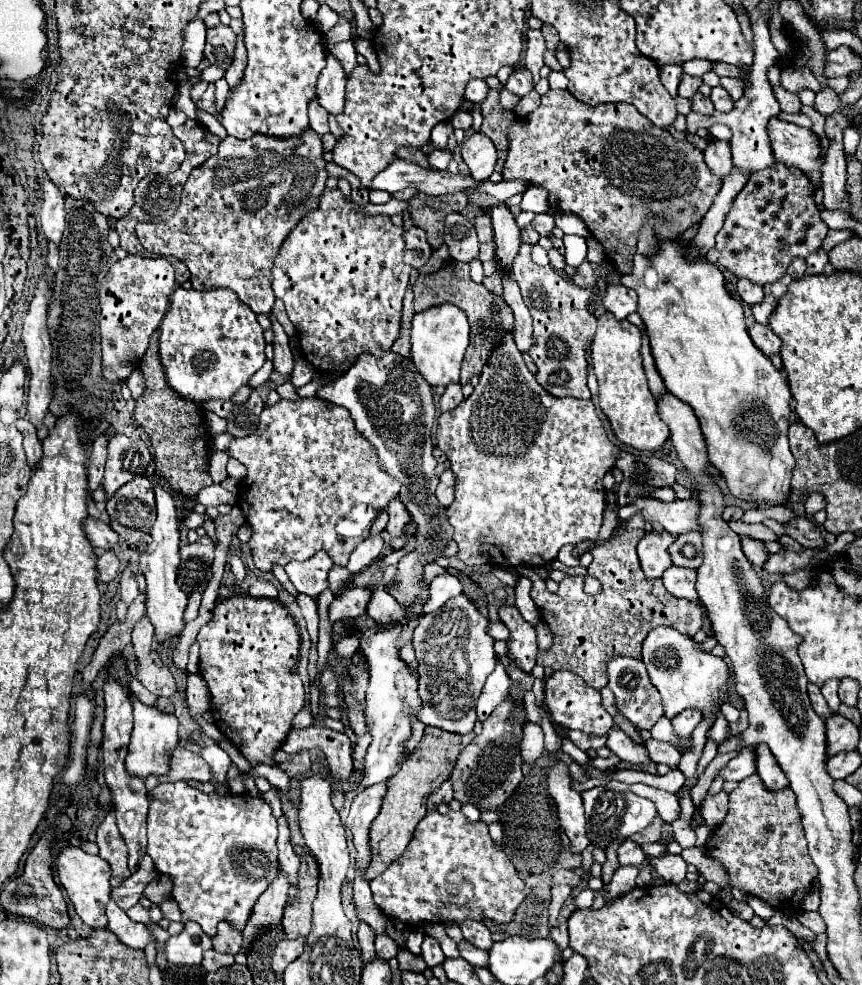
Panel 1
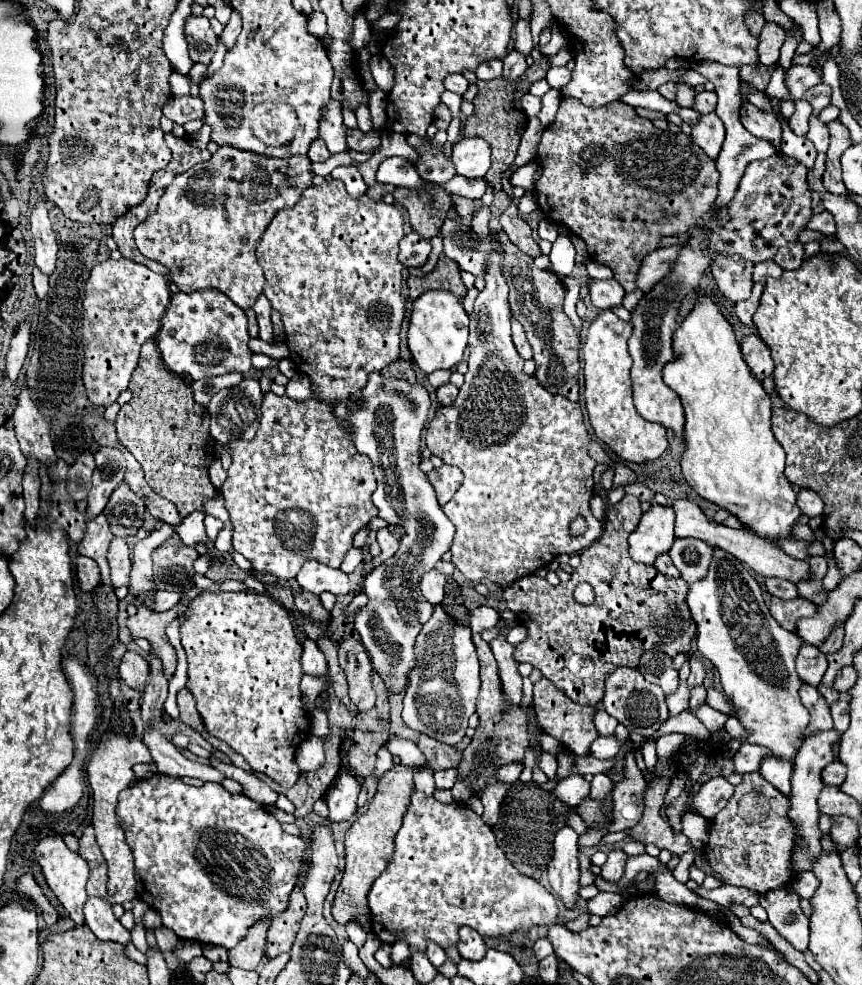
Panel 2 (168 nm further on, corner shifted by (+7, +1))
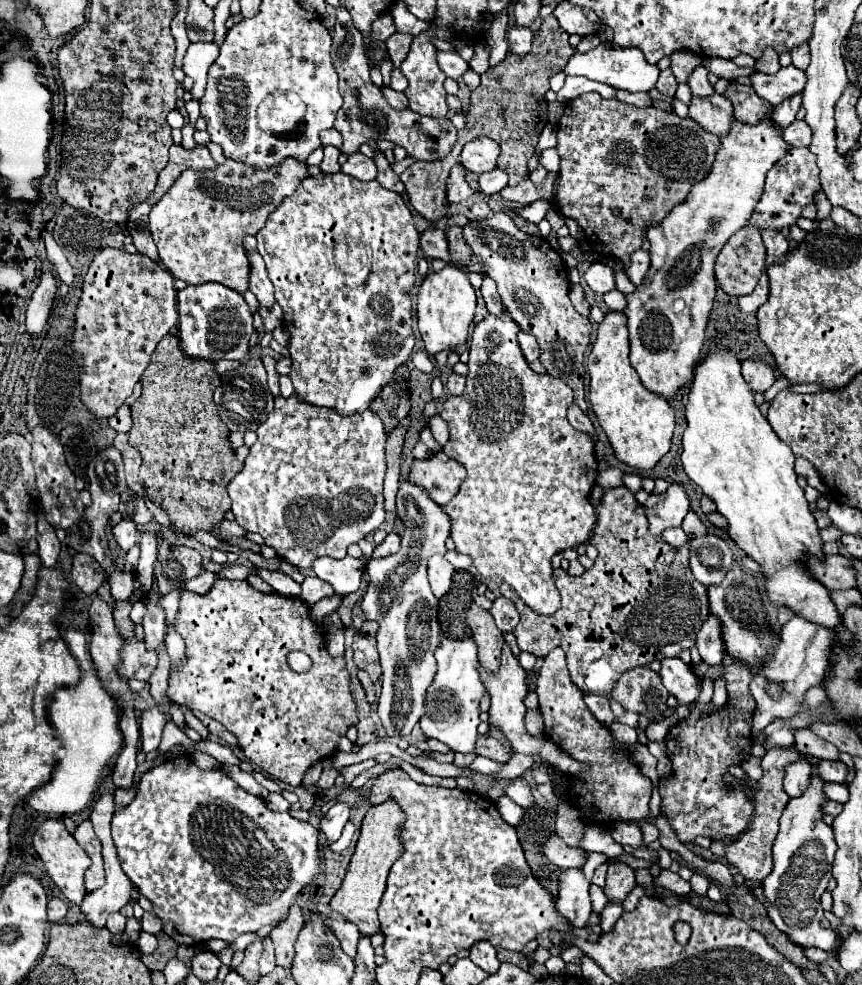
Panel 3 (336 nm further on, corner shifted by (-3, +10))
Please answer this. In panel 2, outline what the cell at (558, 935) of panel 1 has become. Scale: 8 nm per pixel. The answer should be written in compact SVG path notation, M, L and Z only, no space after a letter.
M539 937L539 939L535 941L535 945L533 945L533 951L535 951L535 955L537 955L539 959L543 959L543 957L547 957L547 955L553 953L553 945L549 943L547 937Z

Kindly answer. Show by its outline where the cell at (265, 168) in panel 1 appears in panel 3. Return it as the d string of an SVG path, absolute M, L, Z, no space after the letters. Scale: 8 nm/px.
M287 158L281 166L275 170L251 170L249 166L243 166L235 160L225 160L223 166L217 166L215 170L185 170L177 182L169 188L169 192L153 206L149 212L149 230L153 234L153 240L159 250L159 258L165 264L165 268L179 280L187 284L205 284L205 282L217 282L231 290L245 292L247 278L249 278L249 262L247 254L243 250L243 238L247 234L257 234L259 228L263 228L263 222L267 216L283 202L285 196L291 196L295 188L301 184L301 180L307 174L307 166L297 162L295 158Z

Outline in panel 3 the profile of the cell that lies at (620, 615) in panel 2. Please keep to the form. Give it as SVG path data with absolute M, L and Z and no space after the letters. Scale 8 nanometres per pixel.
M625 486L603 488L603 498L595 510L597 522L589 544L599 550L599 556L593 568L585 570L581 576L571 576L563 572L563 568L557 568L553 572L555 584L559 586L563 598L563 610L557 610L553 616L539 616L533 610L527 610L527 606L519 602L515 590L511 590L511 586L507 586L505 582L499 586L499 592L515 604L521 616L519 624L513 630L521 650L543 658L549 650L559 646L565 650L571 680L581 692L609 694L623 672L645 666L659 658L679 656L681 650L691 648L701 624L709 616L709 600L707 588L699 586L699 582L695 582L695 576L691 574L689 544L673 548L663 540L663 536L651 534L645 524L645 510L635 500L635 494L631 490L627 490Z

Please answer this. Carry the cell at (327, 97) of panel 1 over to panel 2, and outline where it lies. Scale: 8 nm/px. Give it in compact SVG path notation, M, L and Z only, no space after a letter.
M331 99L323 111L321 111L321 123L319 123L319 135L325 139L329 153L341 153L347 149L345 145L345 125L343 125L343 107L339 101Z

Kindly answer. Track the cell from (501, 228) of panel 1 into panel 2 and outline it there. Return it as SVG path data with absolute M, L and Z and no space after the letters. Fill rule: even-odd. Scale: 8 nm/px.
M493 239L491 241L491 251L489 251L489 257L487 257L487 267L485 267L485 289L479 293L479 297L475 299L475 309L473 313L469 315L471 317L471 323L469 323L469 371L465 373L465 383L463 387L459 389L459 395L457 399L451 403L451 407L441 407L433 421L429 423L427 427L427 433L425 433L425 443L427 443L427 449L433 453L433 455L439 455L447 465L455 465L463 471L465 479L461 483L461 487L457 489L457 493L453 495L453 499L443 507L445 515L453 521L455 525L455 537L453 537L453 543L451 543L451 553L453 553L453 565L469 579L469 581L481 581L481 579L487 579L491 583L513 583L515 579L521 579L525 575L531 575L535 573L537 569L545 567L547 563L551 563L557 555L561 553L569 553L569 555L575 555L575 553L581 553L585 547L589 547L595 539L601 537L603 533L603 523L599 519L593 517L591 509L589 509L589 501L593 497L593 469L595 469L595 459L589 455L589 445L591 445L591 437L587 433L587 427L585 427L585 421L583 421L583 411L581 411L581 405L579 403L573 403L569 399L565 399L563 395L553 395L549 393L547 389L543 389L539 385L537 379L529 377L523 373L523 359L521 355L517 353L513 341L511 341L511 309L509 309L509 303L507 303L507 283L505 283L505 275L503 275L503 259L505 259L505 251L503 251L503 245ZM577 515L583 515L587 519L587 531L585 535L581 537L571 537L569 533L569 523L577 517Z

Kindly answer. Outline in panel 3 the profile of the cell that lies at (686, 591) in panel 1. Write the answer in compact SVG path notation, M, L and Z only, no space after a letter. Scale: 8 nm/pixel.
M667 528L667 530L663 530L663 538L665 538L671 546L675 546L675 548L683 546L683 544L689 540L687 534L683 534L681 528Z

